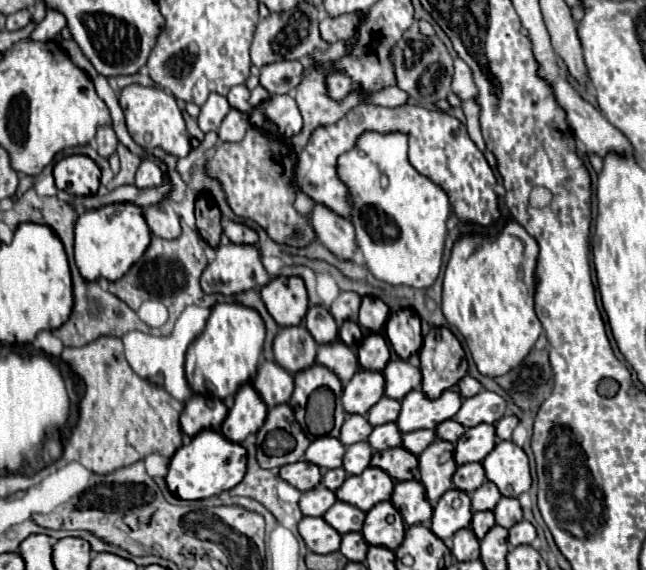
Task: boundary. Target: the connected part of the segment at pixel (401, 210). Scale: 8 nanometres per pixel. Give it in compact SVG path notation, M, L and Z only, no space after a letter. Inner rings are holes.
M364 133L356 147L338 157L338 175L350 187L350 197L354 203L352 225L356 227L358 249L368 261L372 275L390 285L406 285L414 289L428 289L434 285L444 255L446 221L450 217L450 203L446 193L434 185L430 179L422 177L408 161L408 139L402 133ZM380 175L388 177L388 185L382 187Z

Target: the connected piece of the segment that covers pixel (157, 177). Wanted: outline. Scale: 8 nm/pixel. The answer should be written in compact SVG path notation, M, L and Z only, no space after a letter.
M142 159L142 165L136 171L136 187L150 189L150 187L160 187L160 183L162 183L162 169L154 161Z

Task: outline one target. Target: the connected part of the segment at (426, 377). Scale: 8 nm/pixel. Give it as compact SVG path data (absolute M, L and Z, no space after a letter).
M432 329L420 349L422 391L428 399L438 399L454 387L468 371L466 355L460 341L450 329Z

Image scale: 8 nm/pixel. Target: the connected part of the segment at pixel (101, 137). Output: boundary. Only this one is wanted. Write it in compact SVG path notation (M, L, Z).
M100 127L96 133L96 151L104 157L110 159L110 155L116 153L118 147L118 137L112 127Z

